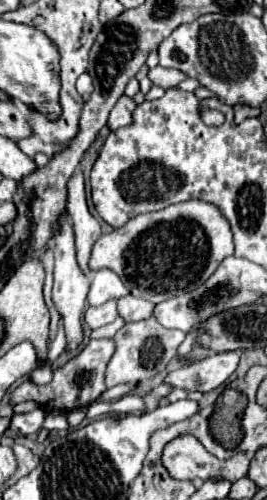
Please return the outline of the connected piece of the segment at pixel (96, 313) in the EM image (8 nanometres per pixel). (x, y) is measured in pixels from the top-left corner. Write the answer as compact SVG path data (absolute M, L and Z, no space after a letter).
M107 301L105 305L99 305L99 307L87 307L87 311L85 311L85 323L91 329L111 323L111 321L115 321L115 317L117 317L117 303L115 301Z

